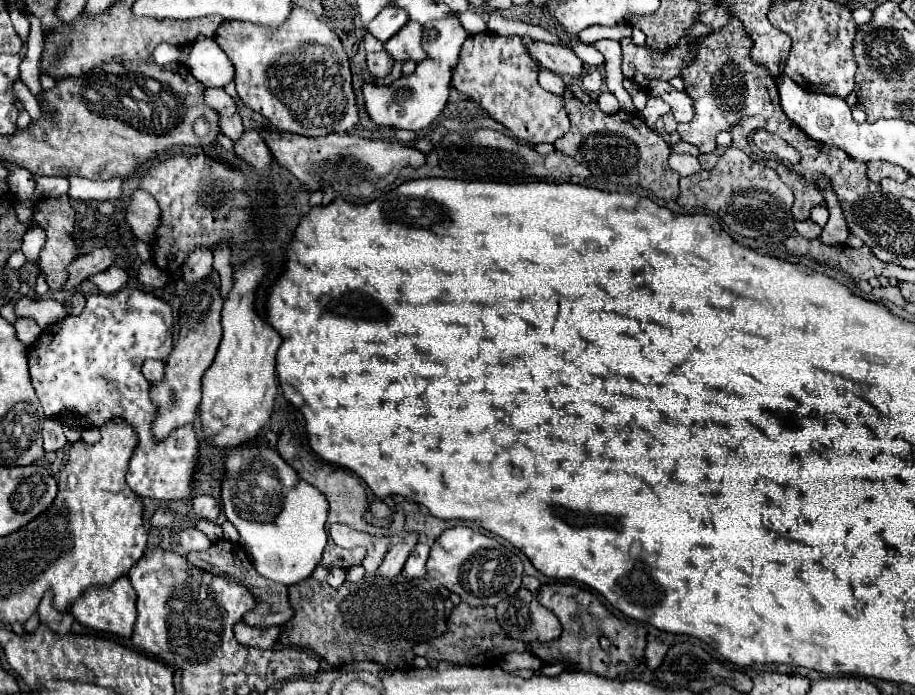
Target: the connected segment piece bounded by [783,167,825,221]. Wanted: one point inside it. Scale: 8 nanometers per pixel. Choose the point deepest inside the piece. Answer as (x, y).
(807, 195)

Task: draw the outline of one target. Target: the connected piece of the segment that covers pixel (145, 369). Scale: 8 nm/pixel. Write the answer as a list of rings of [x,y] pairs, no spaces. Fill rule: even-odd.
[[[147,359],[142,365],[142,372],[148,381],[155,382],[163,379],[164,368],[163,361]]]

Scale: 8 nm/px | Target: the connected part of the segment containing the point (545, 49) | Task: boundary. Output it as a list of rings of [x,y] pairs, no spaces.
[[[537,41],[529,47],[529,53],[543,69],[549,69],[559,75],[567,75],[575,79],[575,77],[581,77],[585,71],[581,59],[567,47],[555,47],[555,45]]]

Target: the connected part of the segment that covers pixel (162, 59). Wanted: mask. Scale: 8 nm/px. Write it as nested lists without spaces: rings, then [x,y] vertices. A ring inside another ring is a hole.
[[[161,43],[161,45],[157,45],[155,51],[153,51],[153,61],[159,63],[159,65],[171,63],[171,61],[181,61],[181,53],[179,53],[177,47],[167,45],[167,43]]]

